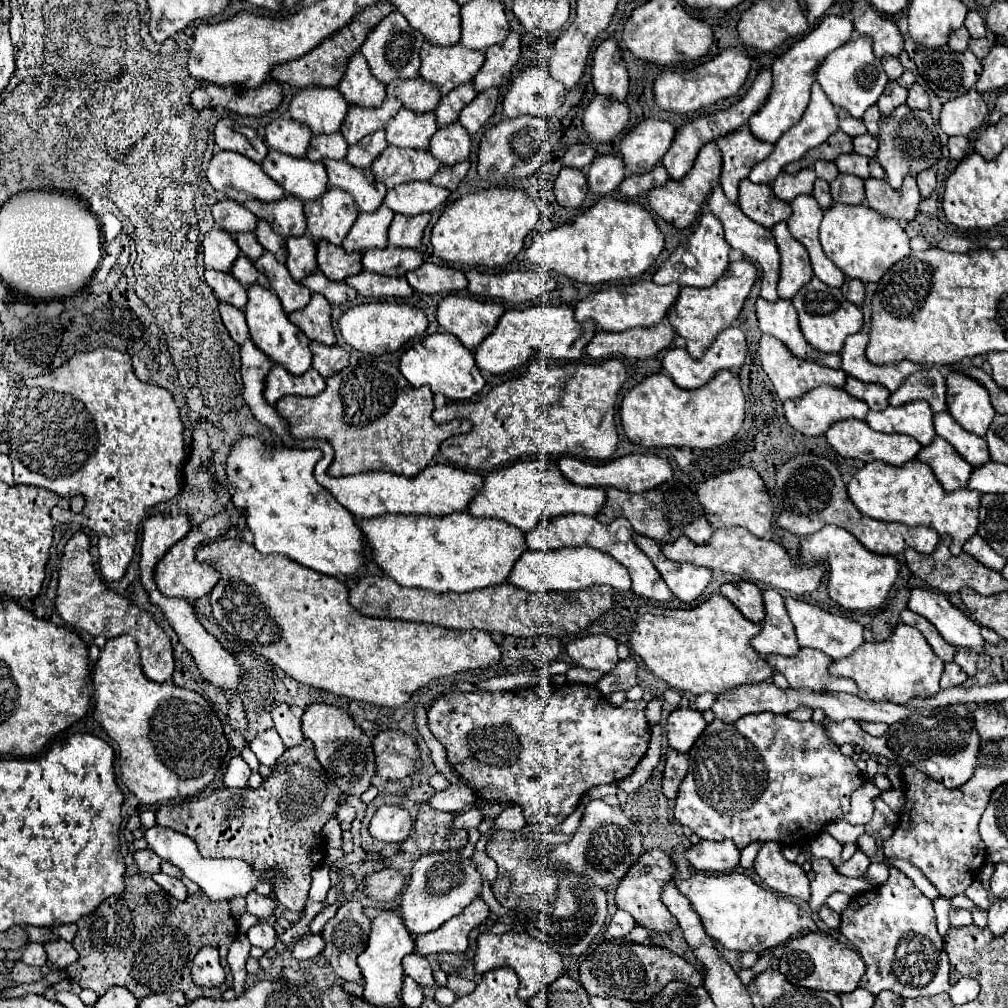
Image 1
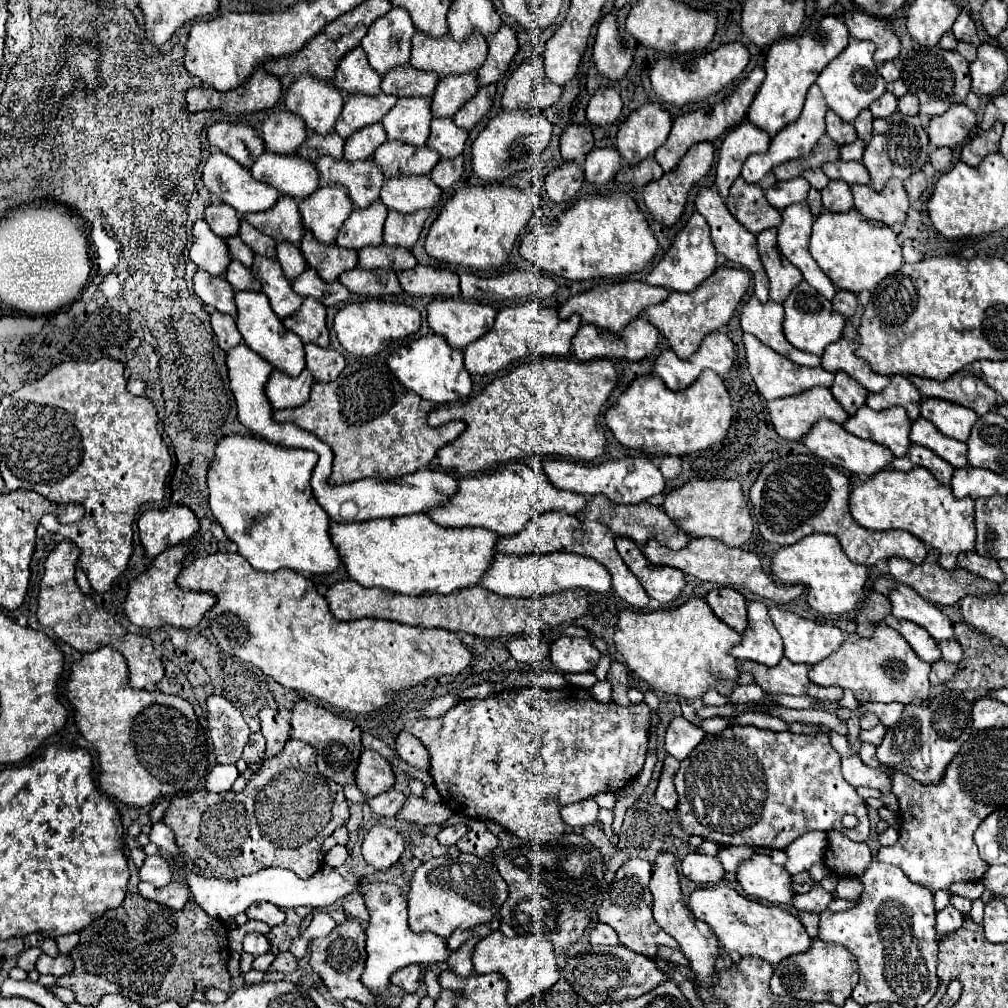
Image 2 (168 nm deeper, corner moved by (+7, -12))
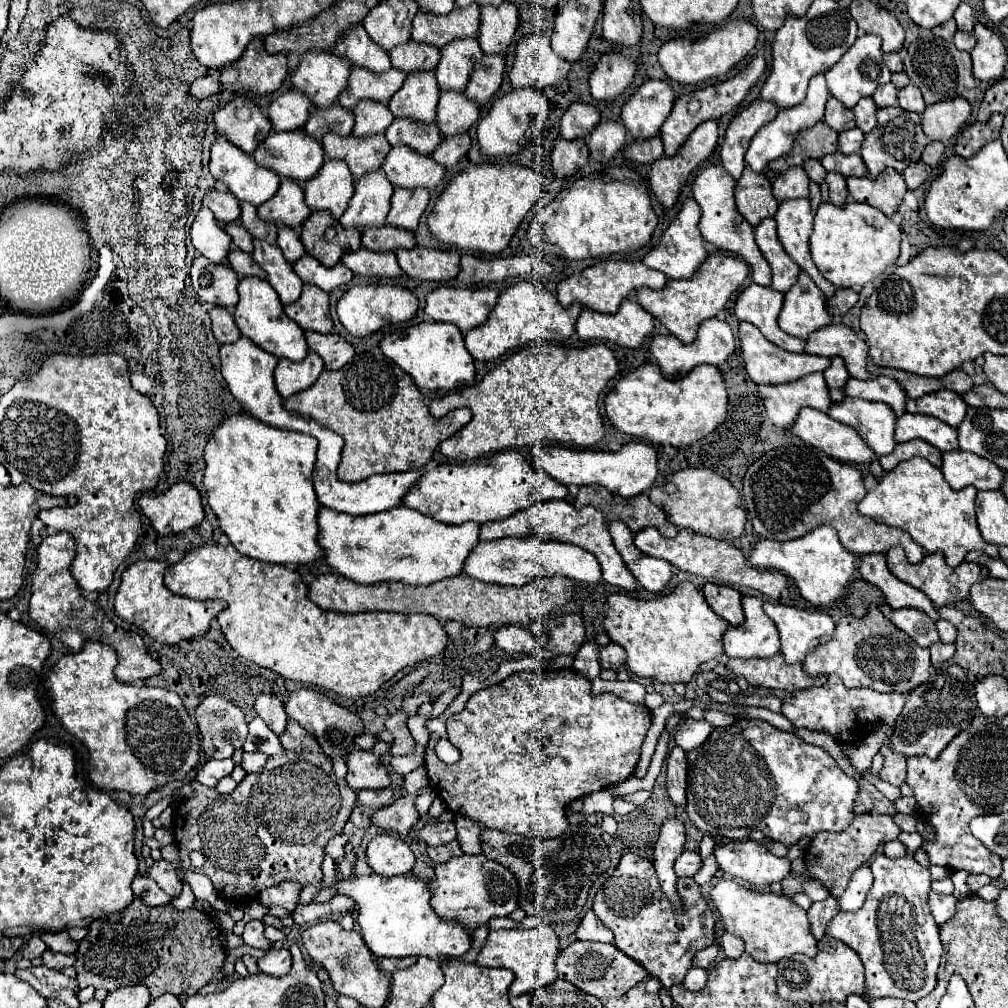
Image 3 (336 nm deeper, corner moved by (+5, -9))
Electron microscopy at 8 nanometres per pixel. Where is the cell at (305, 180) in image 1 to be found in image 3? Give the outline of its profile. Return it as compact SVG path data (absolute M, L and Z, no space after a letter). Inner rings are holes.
M296 129L296 131L276 131L276 133L270 133L256 147L254 159L256 159L258 165L274 169L280 177L304 183L304 181L312 179L320 171L320 167L324 163L324 149L322 149L322 143L318 139L306 135L306 131L302 131L302 129Z

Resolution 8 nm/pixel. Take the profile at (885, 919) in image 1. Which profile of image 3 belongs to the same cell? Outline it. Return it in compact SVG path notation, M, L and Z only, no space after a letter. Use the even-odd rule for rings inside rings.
M902 831L898 839L906 846L906 855L900 859L888 859L886 855L876 855L870 861L874 873L874 885L870 887L864 905L858 911L840 911L826 927L826 935L840 939L852 947L866 969L866 999L876 997L898 997L908 1001L918 1001L926 997L936 987L936 971L942 957L942 943L938 937L938 925L934 923L930 909L926 907L926 895L930 893L930 871L914 861L914 851L922 846L923 839L918 832Z

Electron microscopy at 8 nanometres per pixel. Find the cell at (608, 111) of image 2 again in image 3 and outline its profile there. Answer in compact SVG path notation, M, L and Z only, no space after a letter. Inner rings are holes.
M608 51L596 63L588 83L596 101L614 101L630 83L636 73L636 63L626 55Z

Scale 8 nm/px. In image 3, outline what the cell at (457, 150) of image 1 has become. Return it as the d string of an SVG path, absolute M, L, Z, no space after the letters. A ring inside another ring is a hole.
M442 91L438 103L436 123L444 137L460 135L478 119L478 103L468 99L462 91Z

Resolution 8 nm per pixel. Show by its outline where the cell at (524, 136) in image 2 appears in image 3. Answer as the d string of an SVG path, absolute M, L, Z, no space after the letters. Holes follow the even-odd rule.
M534 87L512 89L506 95L502 95L500 99L496 99L492 103L488 115L480 121L478 131L476 131L480 149L490 159L514 155L514 153L518 153L520 143L522 143L524 135L528 133L528 129L536 129L536 127L544 125L546 119L548 119L548 99L544 97L544 93L540 89L534 89Z

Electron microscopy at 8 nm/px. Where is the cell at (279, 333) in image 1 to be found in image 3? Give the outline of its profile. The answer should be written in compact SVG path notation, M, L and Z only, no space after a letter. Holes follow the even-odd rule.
M246 277L238 283L238 293L240 293L240 301L236 305L234 319L244 337L248 337L258 347L262 347L264 351L268 351L280 359L286 357L290 361L300 361L302 357L306 357L308 343L304 339L302 327L284 313L284 305L280 303L276 291L272 289L272 285L268 281L258 279L258 277Z

